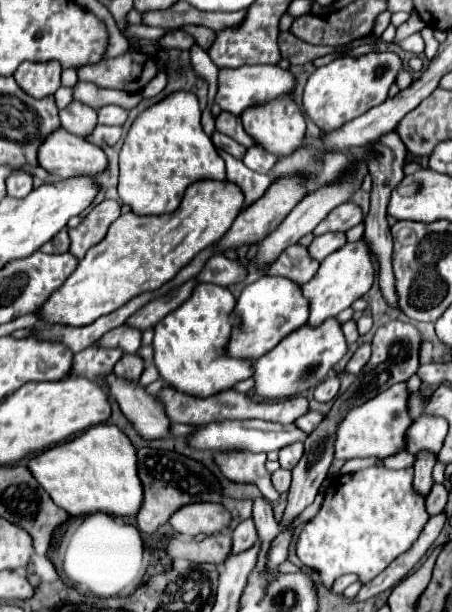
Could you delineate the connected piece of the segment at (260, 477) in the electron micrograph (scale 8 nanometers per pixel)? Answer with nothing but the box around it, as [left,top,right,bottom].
[216,453,280,501]

